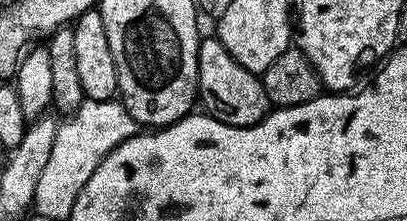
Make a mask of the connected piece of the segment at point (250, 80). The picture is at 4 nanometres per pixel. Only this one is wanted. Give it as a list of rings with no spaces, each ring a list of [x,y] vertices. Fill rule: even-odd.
[[[204,35],[200,39],[197,50],[197,78],[198,103],[201,108],[203,104],[202,111],[217,118],[217,122],[225,122],[234,128],[248,128],[261,122],[272,107],[271,99],[265,94],[262,79],[235,61],[229,50],[225,50],[225,46],[219,41],[218,35]]]

